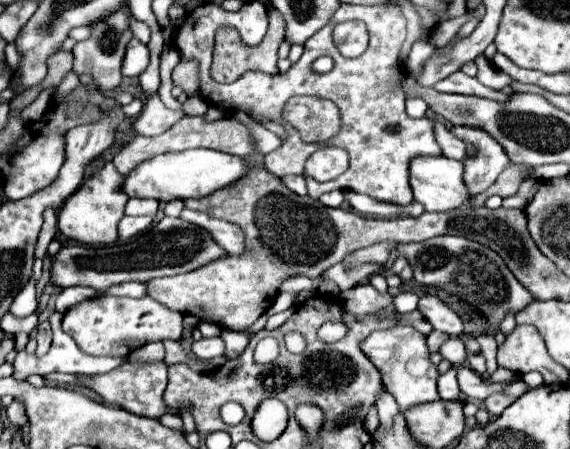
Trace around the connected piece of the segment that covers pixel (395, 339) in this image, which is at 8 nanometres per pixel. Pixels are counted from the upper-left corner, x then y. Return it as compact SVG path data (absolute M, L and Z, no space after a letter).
M396 325L392 329L374 331L362 341L360 349L382 373L382 381L384 381L388 393L392 393L392 397L396 399L400 413L408 411L412 405L422 405L422 403L440 399L438 391L436 391L436 381L438 381L440 373L438 373L436 365L430 361L426 337L422 333L418 333L416 329L412 329L408 325Z

